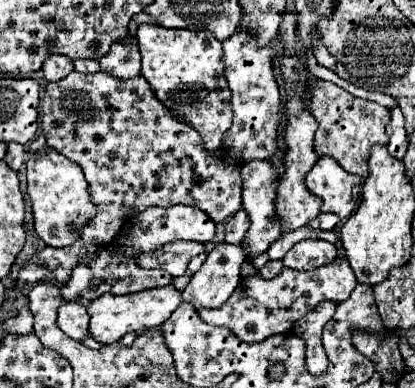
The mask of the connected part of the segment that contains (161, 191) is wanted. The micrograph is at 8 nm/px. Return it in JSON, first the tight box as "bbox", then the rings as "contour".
{"bbox":[41,71,241,245],"contour":[[[71,71],[65,79],[49,83],[43,97],[41,131],[47,135],[49,147],[81,165],[91,189],[91,199],[99,207],[97,215],[81,233],[83,241],[105,245],[121,231],[125,219],[131,219],[155,205],[191,205],[203,209],[215,223],[223,223],[225,219],[233,217],[241,207],[241,165],[235,159],[229,159],[225,149],[205,149],[201,135],[197,135],[191,125],[173,119],[141,75],[125,81],[103,71],[91,75]]]}

